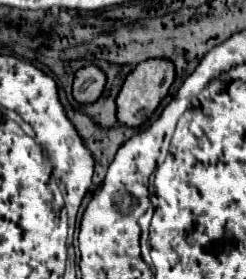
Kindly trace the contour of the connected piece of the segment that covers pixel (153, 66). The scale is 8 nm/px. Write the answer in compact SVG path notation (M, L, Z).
M150 58L142 64L138 64L126 78L120 94L118 94L118 120L126 126L140 126L144 120L152 116L156 106L162 102L162 98L168 94L168 88L172 86L176 78L176 68L168 58Z

